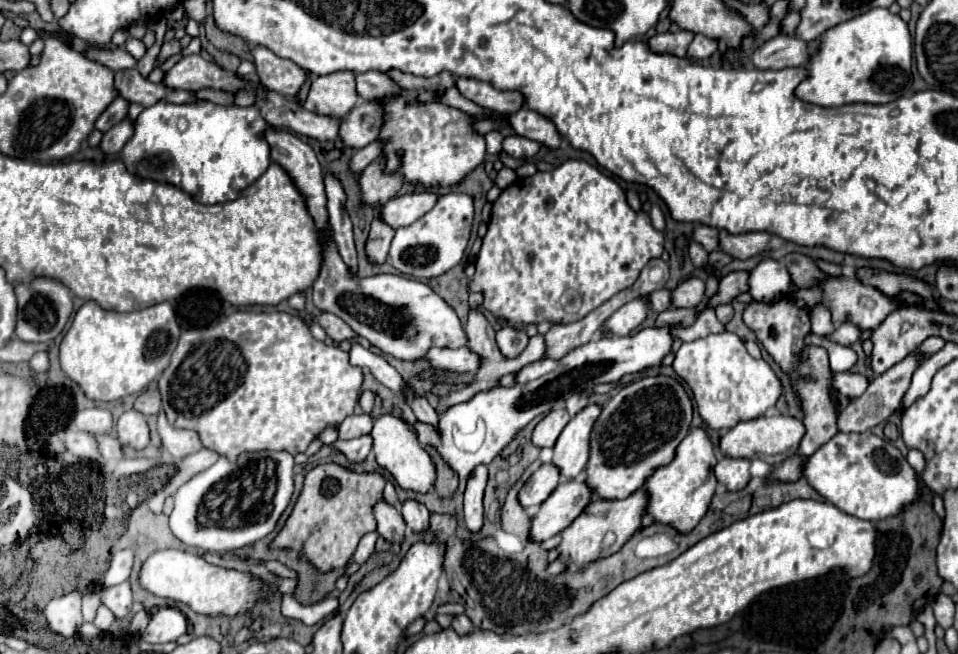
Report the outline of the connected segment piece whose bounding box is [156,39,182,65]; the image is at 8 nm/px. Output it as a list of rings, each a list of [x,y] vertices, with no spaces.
[[[170,39],[170,41],[164,41],[164,45],[162,45],[162,49],[160,49],[160,55],[158,55],[158,63],[156,65],[162,65],[168,57],[172,57],[172,55],[176,55],[176,53],[180,53],[182,51],[182,47],[180,47],[180,39]]]

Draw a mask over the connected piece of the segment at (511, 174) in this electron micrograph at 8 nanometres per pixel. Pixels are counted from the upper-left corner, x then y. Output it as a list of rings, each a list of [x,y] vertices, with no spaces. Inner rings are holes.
[[[504,166],[498,173],[495,184],[502,190],[510,186],[517,180],[517,175],[514,170]]]

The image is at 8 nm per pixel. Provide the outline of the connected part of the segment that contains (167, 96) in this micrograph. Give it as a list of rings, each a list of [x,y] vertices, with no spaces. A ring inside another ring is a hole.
[[[124,69],[116,71],[114,77],[114,87],[118,93],[128,99],[130,103],[140,103],[144,107],[154,105],[156,101],[172,101],[172,103],[188,103],[188,101],[198,101],[194,97],[194,91],[184,91],[184,89],[164,89],[160,83],[152,83],[144,79],[138,69]]]

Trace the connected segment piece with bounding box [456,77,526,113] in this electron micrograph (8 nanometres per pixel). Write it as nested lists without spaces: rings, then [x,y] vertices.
[[[460,77],[456,81],[460,93],[496,113],[516,113],[526,105],[526,97],[518,91],[500,91],[488,81],[476,81],[472,77]]]

